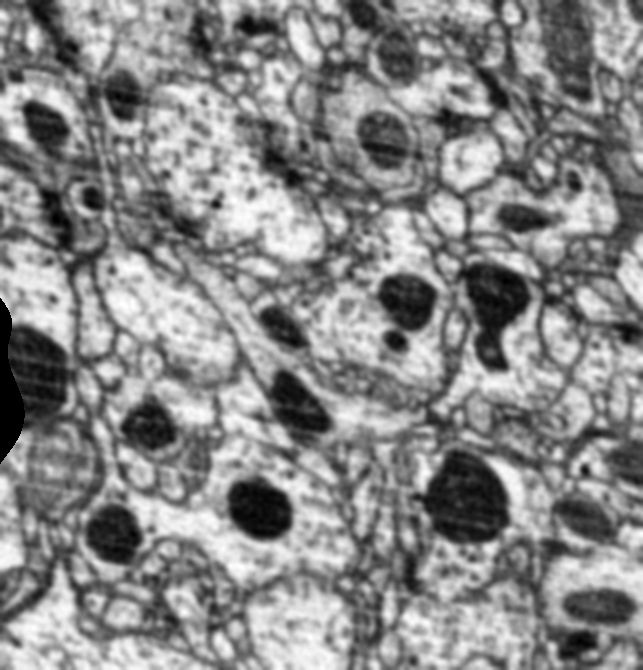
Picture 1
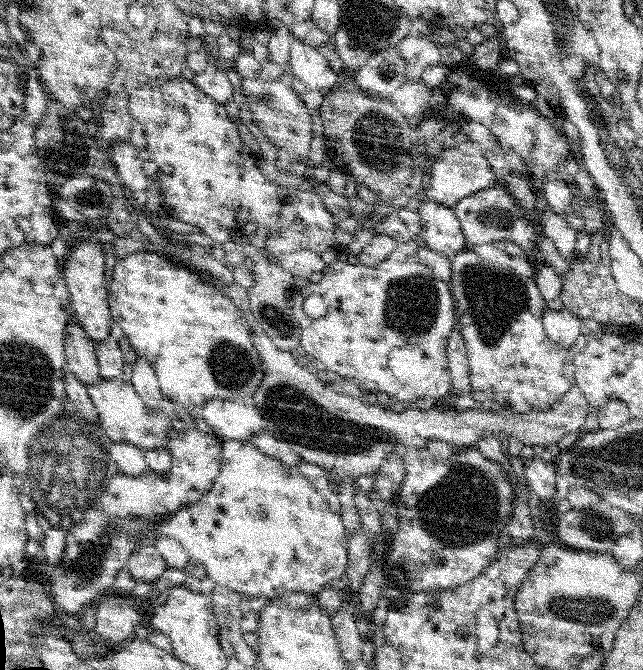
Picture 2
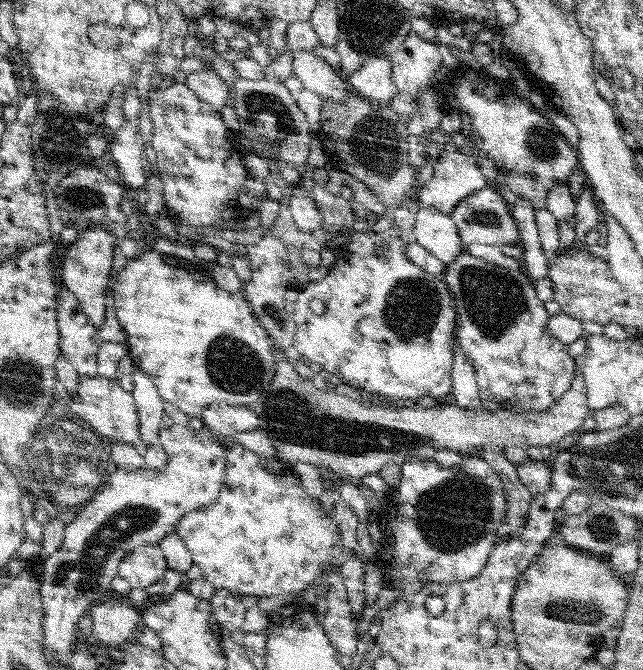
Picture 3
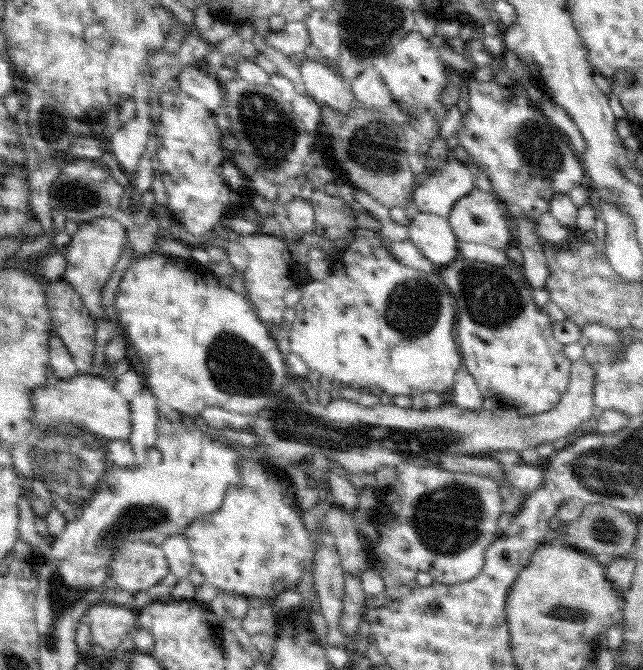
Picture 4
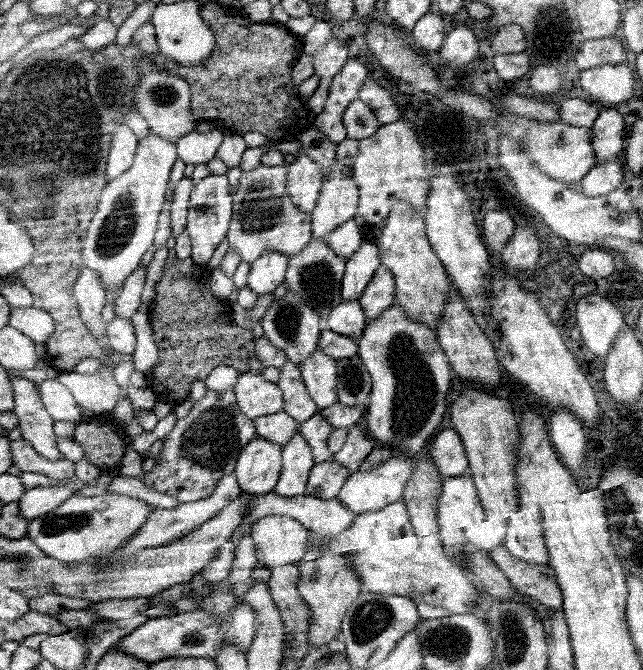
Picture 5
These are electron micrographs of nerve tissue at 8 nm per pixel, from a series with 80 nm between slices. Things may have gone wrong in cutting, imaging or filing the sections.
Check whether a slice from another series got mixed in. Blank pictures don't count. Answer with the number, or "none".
5

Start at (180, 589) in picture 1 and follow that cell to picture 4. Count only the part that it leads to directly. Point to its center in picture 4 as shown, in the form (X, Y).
(188, 639)

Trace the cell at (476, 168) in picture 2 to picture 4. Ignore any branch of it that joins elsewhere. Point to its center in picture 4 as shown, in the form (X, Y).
(439, 195)

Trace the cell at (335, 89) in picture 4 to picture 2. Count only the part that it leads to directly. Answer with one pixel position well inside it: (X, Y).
(308, 64)

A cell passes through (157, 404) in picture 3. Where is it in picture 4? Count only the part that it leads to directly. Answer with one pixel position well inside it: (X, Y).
(145, 416)

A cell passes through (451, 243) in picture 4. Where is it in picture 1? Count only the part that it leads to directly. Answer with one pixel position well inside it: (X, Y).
(448, 212)

